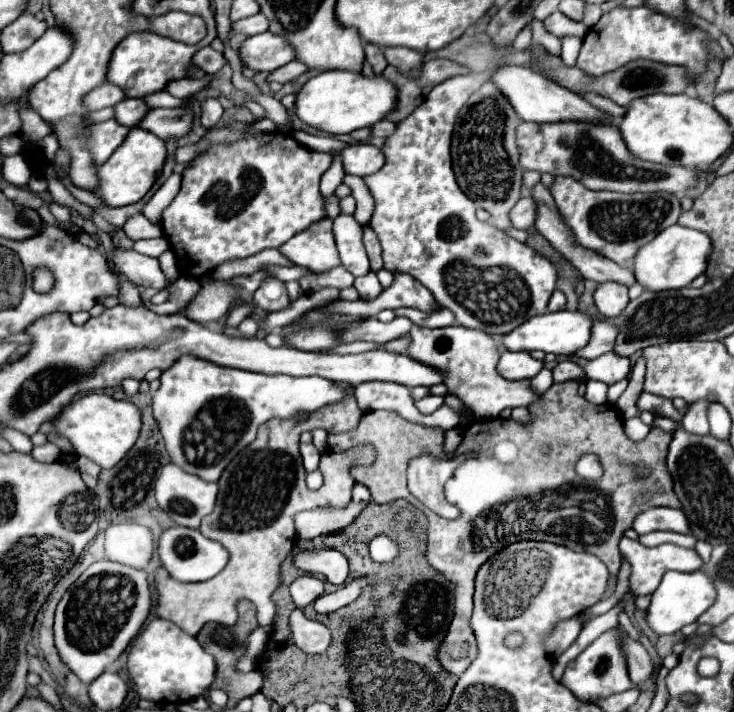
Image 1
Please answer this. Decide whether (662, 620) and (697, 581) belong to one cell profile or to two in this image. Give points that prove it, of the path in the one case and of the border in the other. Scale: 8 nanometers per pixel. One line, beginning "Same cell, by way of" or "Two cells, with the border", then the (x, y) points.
Same cell, by way of (678, 606)

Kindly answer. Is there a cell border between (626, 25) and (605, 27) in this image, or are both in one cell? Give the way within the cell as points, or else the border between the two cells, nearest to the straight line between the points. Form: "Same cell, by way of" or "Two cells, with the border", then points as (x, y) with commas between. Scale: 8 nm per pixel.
Same cell, by way of (617, 33)

